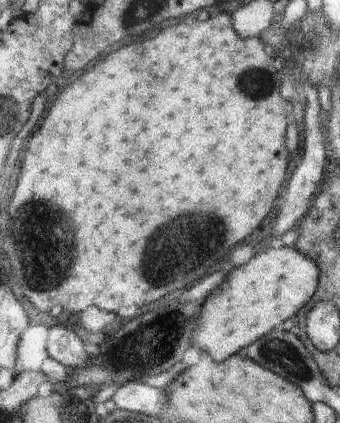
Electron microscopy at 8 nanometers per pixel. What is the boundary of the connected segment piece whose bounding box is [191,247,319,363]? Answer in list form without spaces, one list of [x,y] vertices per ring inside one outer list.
[[[292,247],[268,248],[266,252],[254,255],[246,264],[230,270],[227,279],[204,300],[200,305],[196,326],[191,334],[191,344],[207,352],[214,362],[224,362],[229,356],[245,351],[247,346],[272,329],[281,328],[288,318],[295,319],[298,310],[316,292],[318,281],[318,268],[310,257]]]

